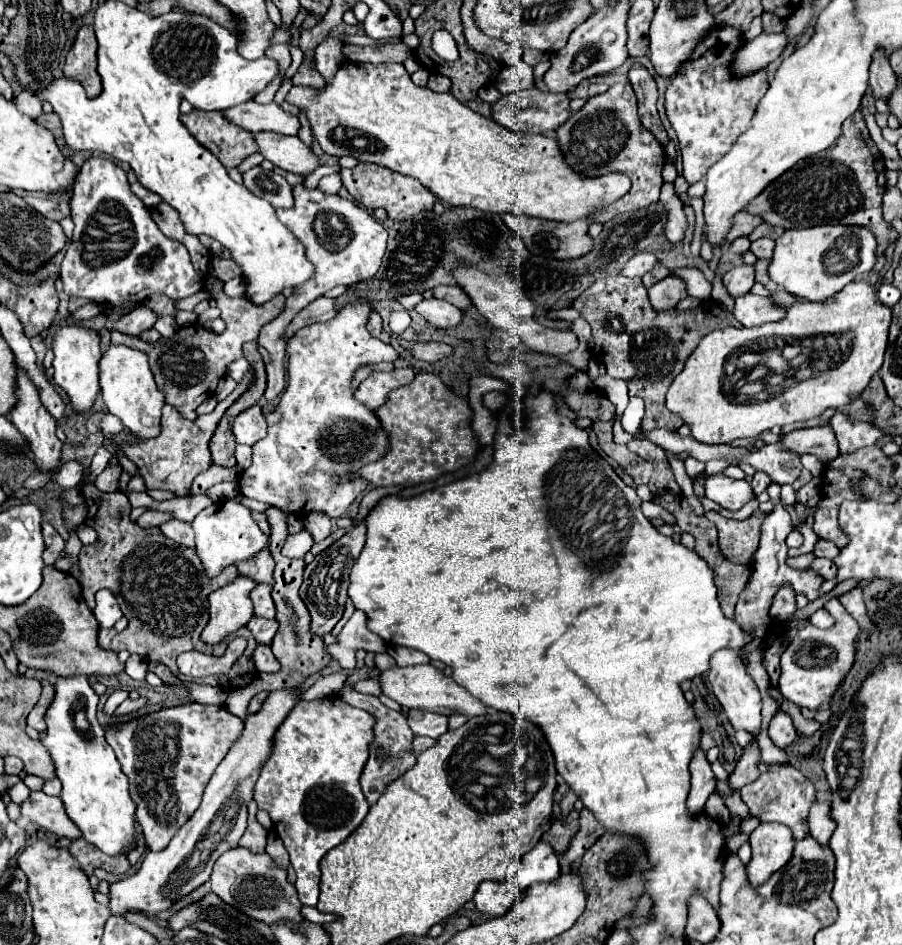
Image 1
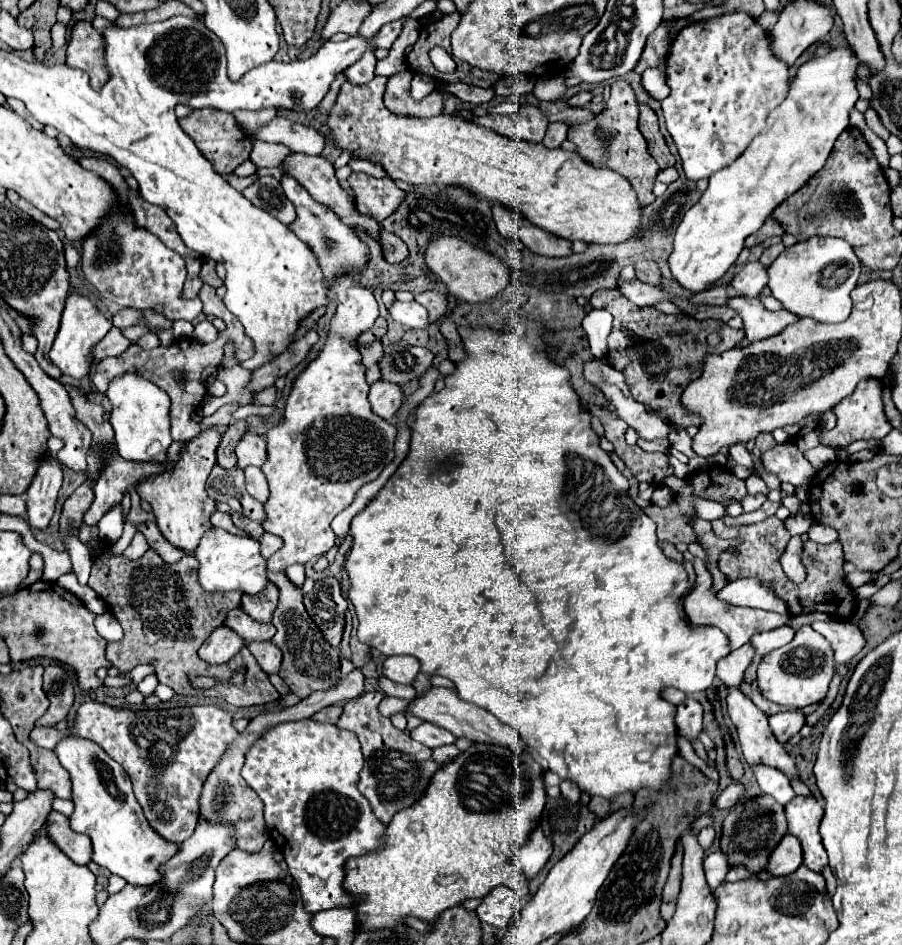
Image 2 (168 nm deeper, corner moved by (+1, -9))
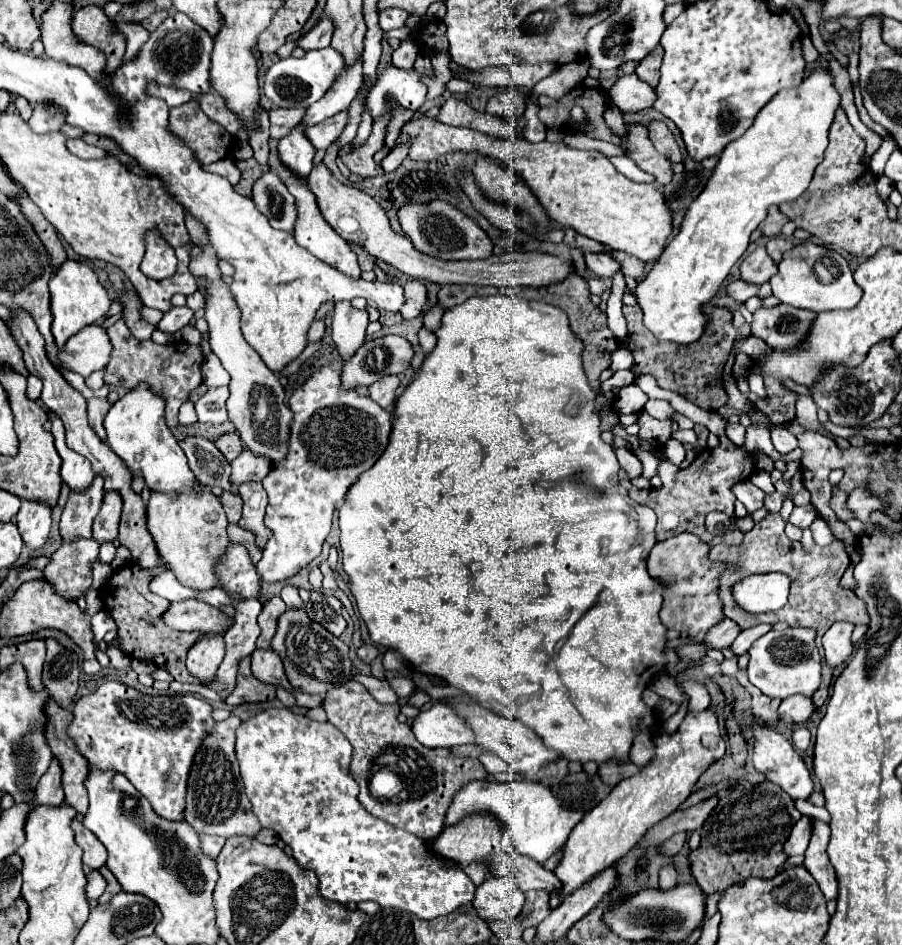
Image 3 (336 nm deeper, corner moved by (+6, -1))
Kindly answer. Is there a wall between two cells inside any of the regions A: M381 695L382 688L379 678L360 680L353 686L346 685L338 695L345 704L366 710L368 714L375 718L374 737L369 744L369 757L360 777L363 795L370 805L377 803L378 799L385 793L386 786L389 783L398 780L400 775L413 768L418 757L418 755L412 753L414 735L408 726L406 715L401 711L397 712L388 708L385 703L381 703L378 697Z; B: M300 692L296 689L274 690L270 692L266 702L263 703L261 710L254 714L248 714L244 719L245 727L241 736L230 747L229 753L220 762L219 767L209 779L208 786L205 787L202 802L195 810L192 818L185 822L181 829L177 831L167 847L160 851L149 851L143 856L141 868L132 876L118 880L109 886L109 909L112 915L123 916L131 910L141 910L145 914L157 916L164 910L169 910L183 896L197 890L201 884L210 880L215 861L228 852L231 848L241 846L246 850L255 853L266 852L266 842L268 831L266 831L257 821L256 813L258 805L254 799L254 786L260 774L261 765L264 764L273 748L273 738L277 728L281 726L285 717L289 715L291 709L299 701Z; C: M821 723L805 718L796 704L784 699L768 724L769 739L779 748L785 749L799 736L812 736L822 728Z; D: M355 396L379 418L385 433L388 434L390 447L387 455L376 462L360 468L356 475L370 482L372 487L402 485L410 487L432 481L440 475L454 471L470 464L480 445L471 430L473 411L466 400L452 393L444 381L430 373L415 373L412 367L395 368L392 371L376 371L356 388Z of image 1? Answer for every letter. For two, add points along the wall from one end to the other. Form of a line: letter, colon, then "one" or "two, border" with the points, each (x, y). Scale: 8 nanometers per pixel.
A: two, border (350, 686), (358, 691), (377, 697)
B: two, border (253, 799), (247, 805), (247, 824), (238, 841), (239, 845)
C: two, border (780, 709), (782, 708), (789, 714), (799, 735)
D: two, border (416, 373), (407, 384), (393, 389), (387, 395), (386, 402), (374, 410)

